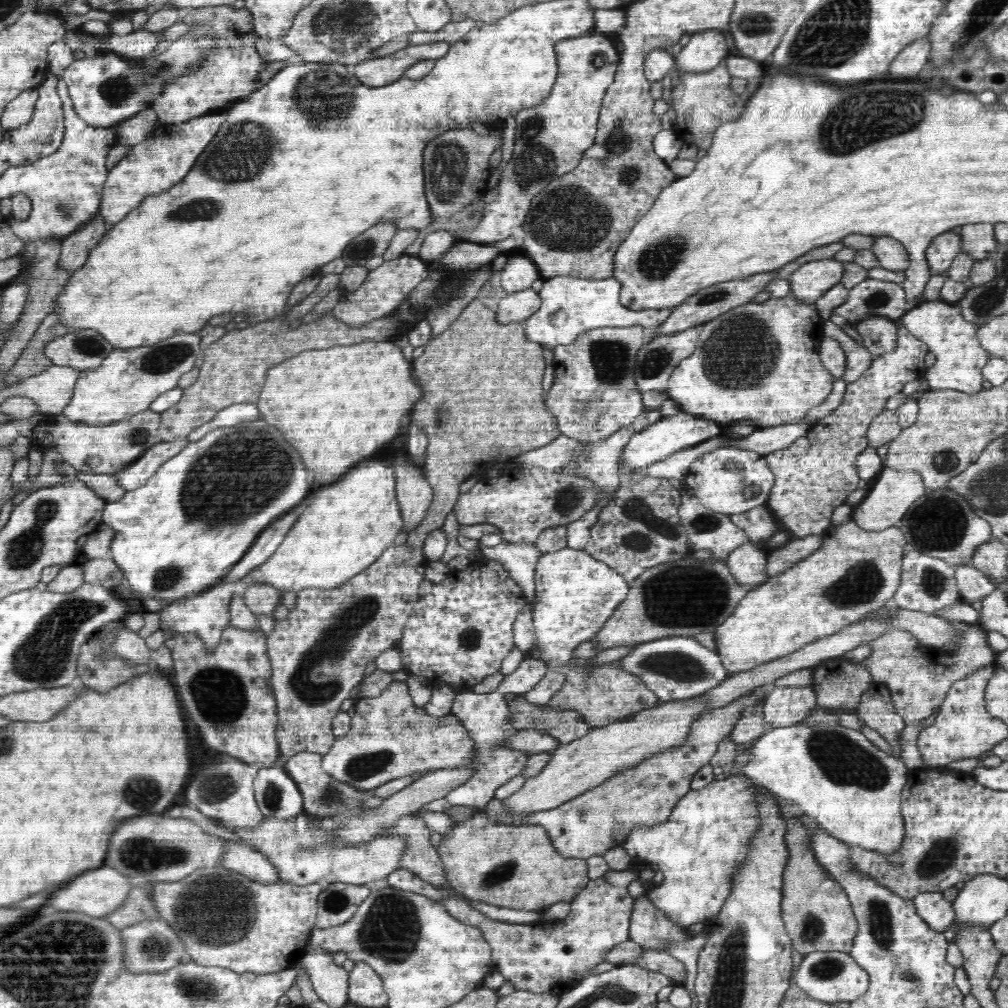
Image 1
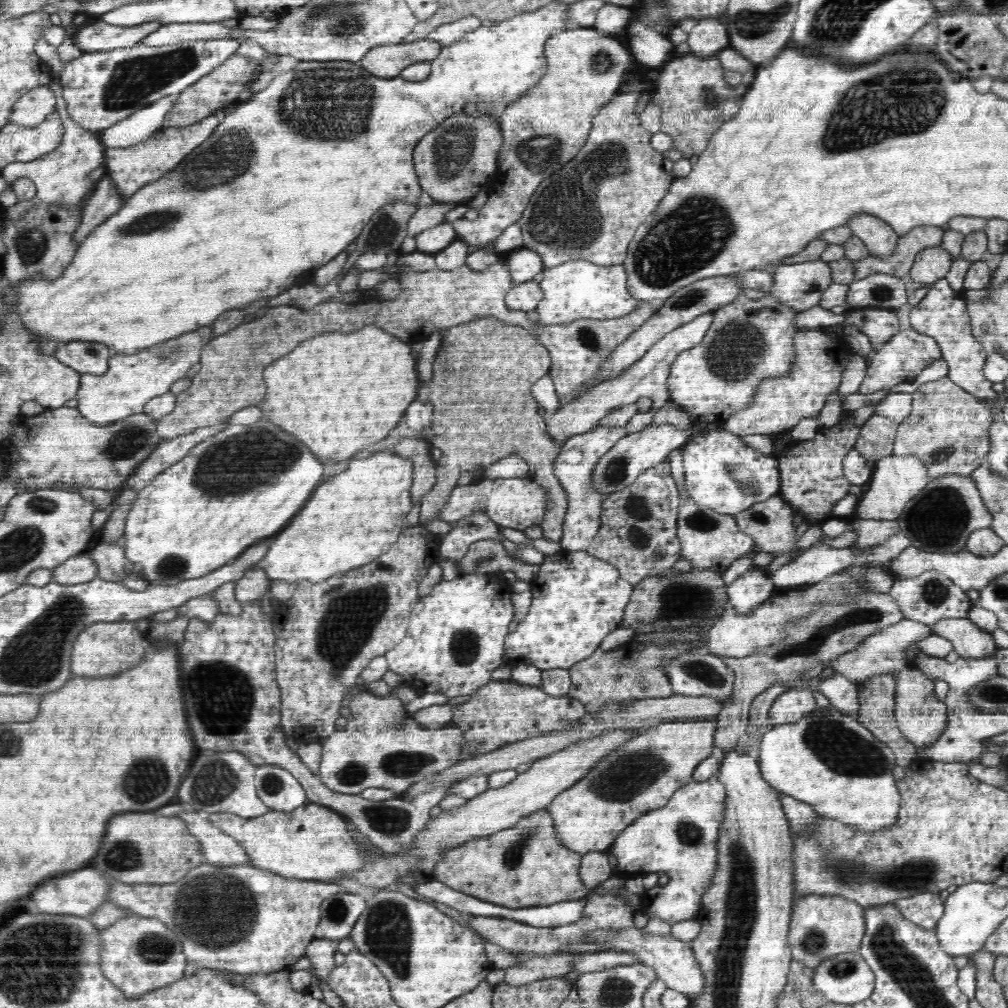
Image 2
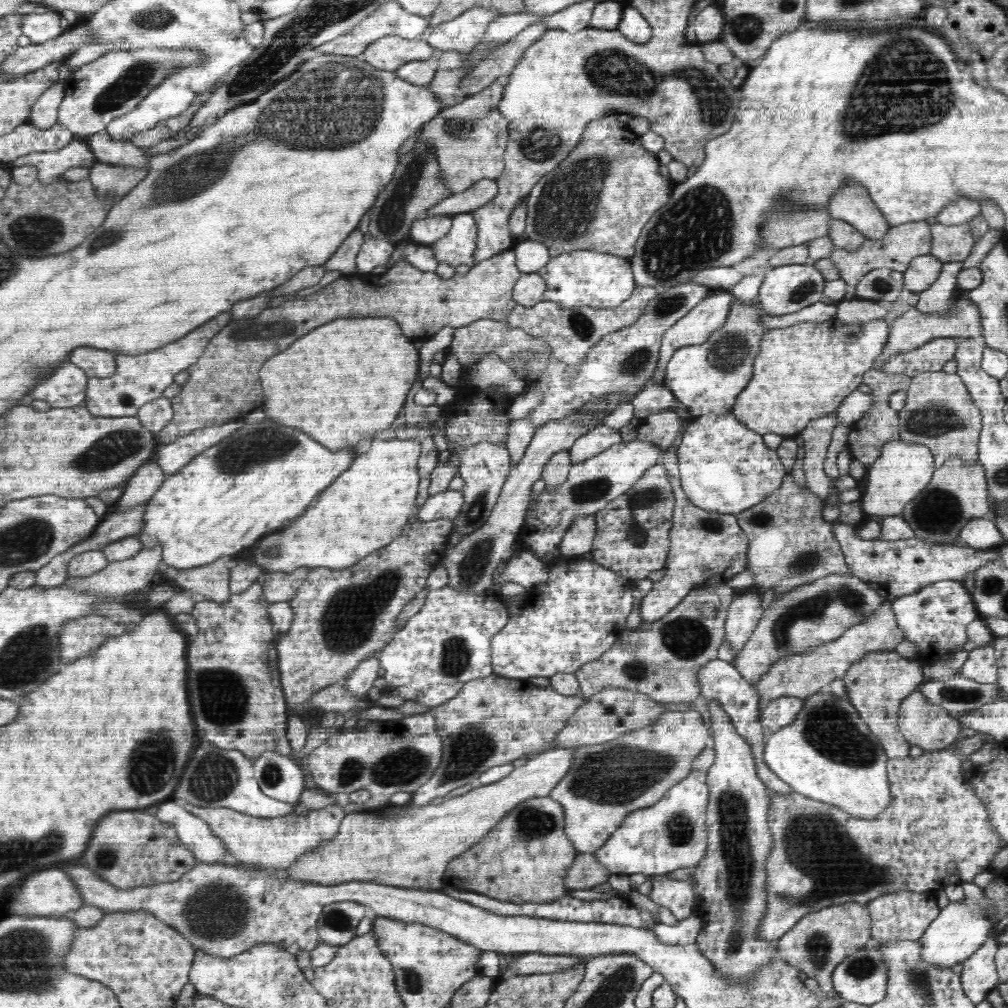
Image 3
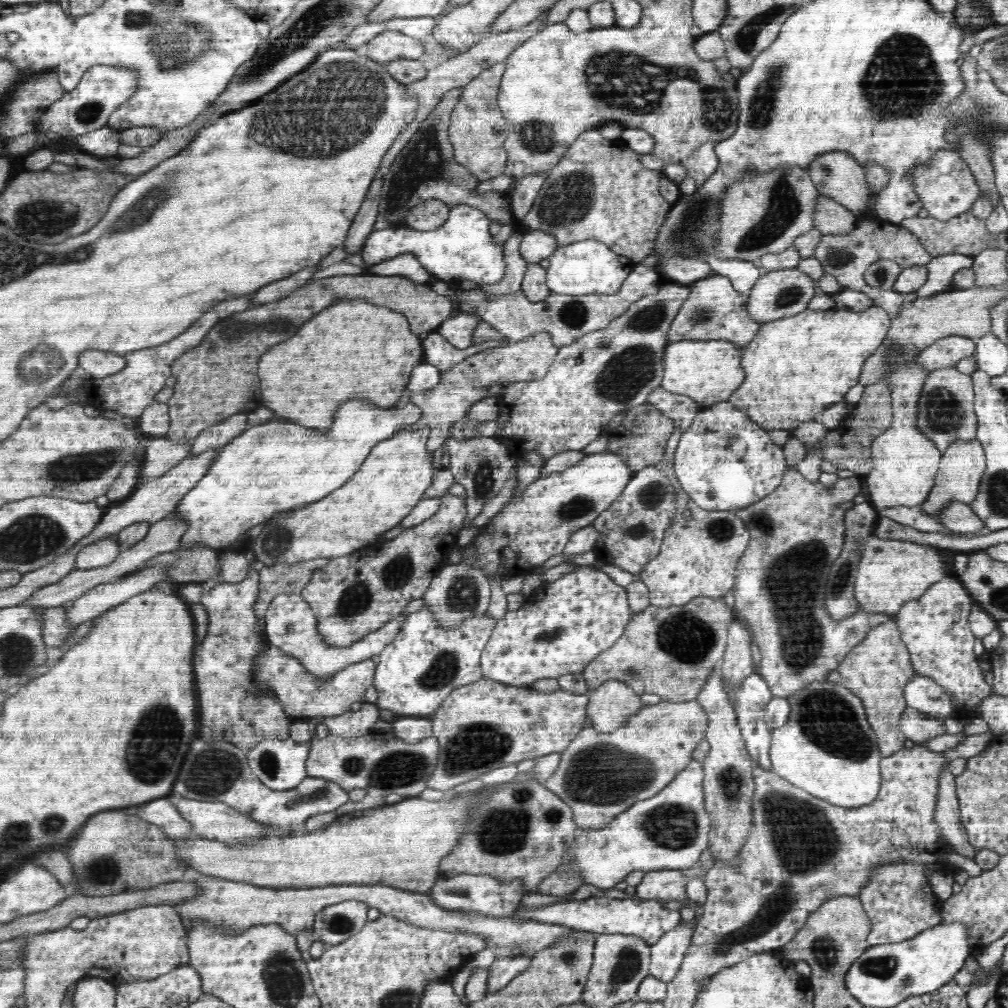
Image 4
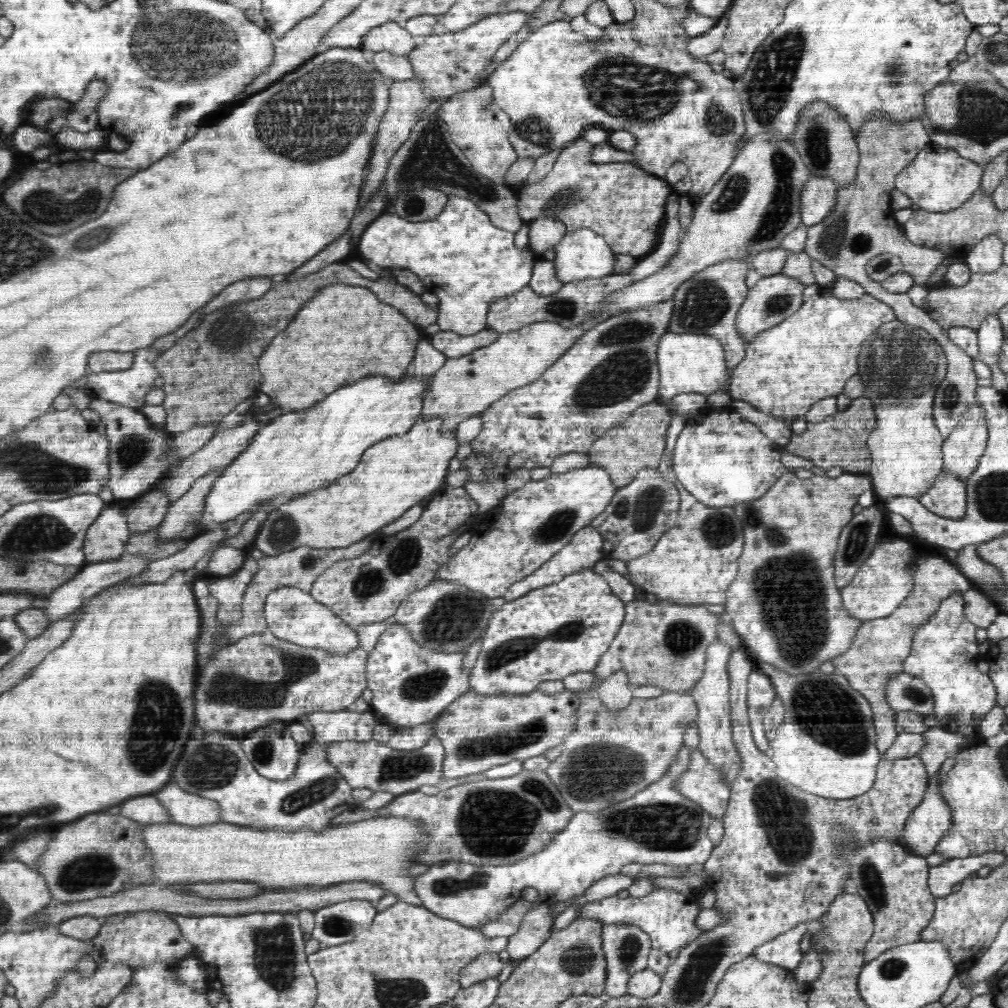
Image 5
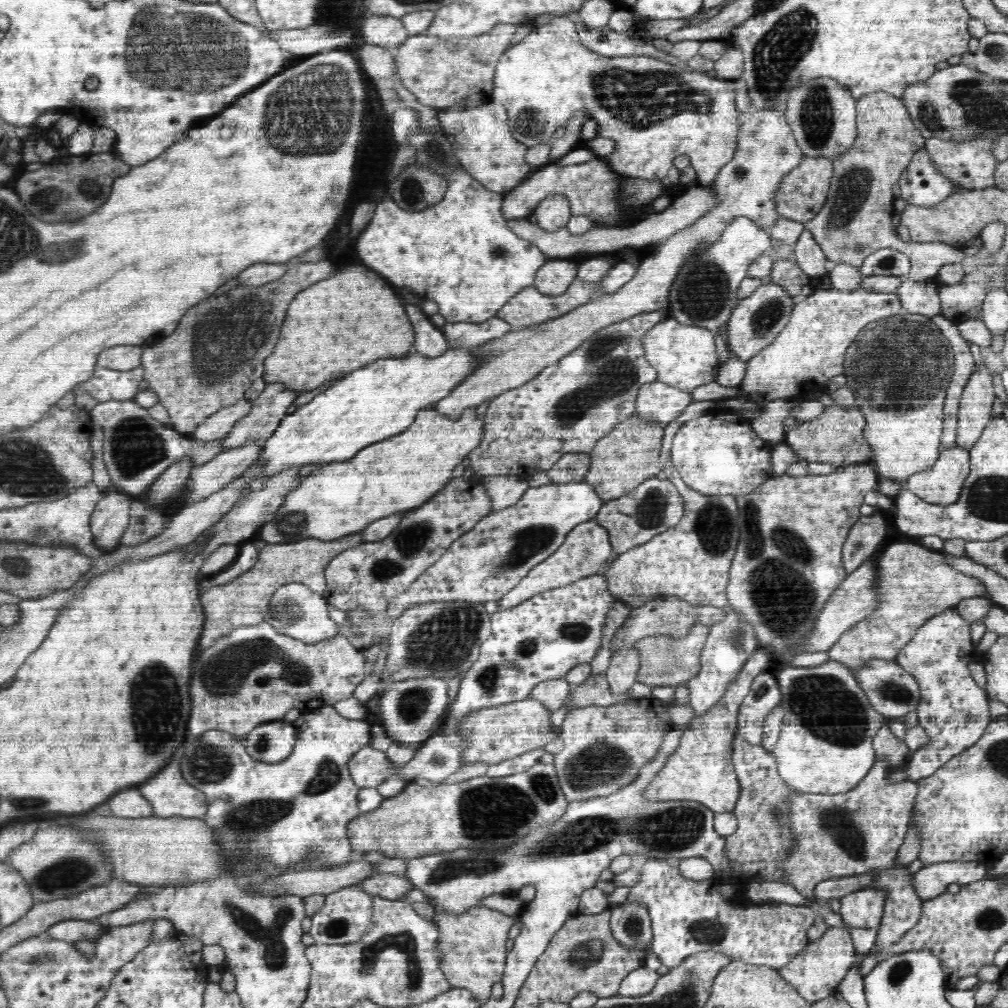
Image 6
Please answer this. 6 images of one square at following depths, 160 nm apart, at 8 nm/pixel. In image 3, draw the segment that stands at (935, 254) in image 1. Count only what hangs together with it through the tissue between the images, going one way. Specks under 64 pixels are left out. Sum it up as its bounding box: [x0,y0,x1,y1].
[903,256,943,293]

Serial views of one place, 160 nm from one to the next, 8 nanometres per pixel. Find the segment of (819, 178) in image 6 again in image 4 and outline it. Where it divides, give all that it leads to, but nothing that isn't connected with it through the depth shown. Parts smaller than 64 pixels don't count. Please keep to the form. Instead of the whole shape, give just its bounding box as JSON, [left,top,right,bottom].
[814,195,857,234]

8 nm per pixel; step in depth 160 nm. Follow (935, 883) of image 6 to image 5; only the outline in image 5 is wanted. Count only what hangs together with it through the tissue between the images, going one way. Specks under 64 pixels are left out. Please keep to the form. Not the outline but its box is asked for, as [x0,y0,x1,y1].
[928,853,1007,897]

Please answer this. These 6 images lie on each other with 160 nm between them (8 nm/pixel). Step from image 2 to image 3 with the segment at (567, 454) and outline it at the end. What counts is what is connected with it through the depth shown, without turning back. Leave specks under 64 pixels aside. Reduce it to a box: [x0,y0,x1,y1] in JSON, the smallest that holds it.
[557,423,622,558]

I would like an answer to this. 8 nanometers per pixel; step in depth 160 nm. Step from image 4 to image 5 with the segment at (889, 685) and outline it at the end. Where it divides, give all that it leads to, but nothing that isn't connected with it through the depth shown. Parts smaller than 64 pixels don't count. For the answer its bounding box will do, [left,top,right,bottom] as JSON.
[833,550,974,755]

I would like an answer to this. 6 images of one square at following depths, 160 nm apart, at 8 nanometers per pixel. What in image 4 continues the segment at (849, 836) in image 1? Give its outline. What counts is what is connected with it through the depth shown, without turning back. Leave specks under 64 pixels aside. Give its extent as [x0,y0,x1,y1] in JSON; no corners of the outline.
[770,680,883,808]

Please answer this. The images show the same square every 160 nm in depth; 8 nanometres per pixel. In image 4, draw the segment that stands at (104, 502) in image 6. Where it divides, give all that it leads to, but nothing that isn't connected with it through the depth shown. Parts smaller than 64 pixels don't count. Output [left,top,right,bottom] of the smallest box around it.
[74,536,121,570]

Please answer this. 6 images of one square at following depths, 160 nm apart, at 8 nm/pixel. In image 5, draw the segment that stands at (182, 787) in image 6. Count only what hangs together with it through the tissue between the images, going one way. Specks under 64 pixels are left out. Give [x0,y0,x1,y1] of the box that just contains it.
[155,782,222,826]

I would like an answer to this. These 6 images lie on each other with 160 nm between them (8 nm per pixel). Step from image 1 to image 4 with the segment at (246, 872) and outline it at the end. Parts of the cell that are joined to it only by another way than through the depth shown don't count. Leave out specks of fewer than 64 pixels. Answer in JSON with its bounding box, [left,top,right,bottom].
[140,796,195,843]

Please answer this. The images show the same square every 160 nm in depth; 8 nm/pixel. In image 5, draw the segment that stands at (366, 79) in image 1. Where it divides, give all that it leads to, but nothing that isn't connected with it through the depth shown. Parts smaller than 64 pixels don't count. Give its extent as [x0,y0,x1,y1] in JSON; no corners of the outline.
[364,22,416,56]

